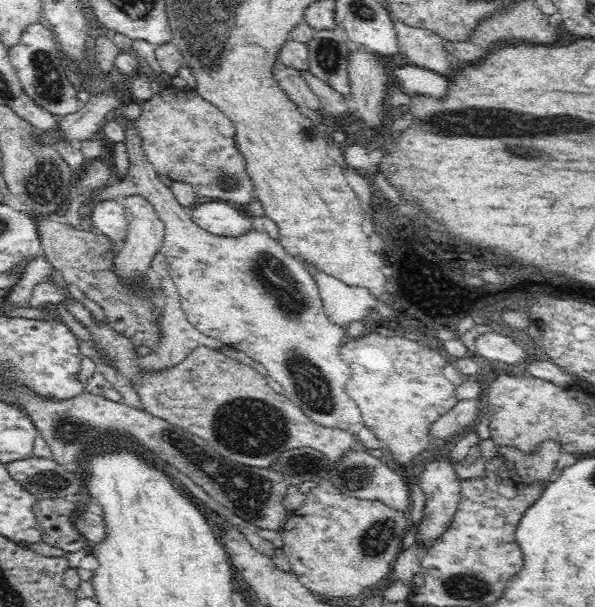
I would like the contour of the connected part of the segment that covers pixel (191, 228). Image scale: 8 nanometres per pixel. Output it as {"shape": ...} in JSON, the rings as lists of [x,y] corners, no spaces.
{"shape":[[[122,115],[121,119],[126,119],[124,142],[131,164],[129,173],[121,183],[100,189],[98,200],[119,200],[123,196],[136,193],[146,197],[153,204],[163,227],[163,241],[159,249],[165,258],[166,275],[177,288],[183,313],[189,323],[196,326],[201,333],[214,337],[237,351],[243,351],[257,363],[261,363],[268,371],[268,376],[283,388],[283,393],[318,424],[326,428],[348,430],[353,425],[362,423],[357,404],[345,390],[351,375],[349,367],[339,359],[339,349],[347,332],[345,328],[335,326],[325,317],[319,291],[315,287],[313,277],[307,273],[307,269],[297,259],[289,257],[281,249],[281,245],[273,241],[259,225],[244,236],[235,237],[235,239],[214,235],[197,225],[192,220],[190,209],[176,200],[173,190],[159,180],[158,174],[146,158],[136,121],[128,115]]]}

